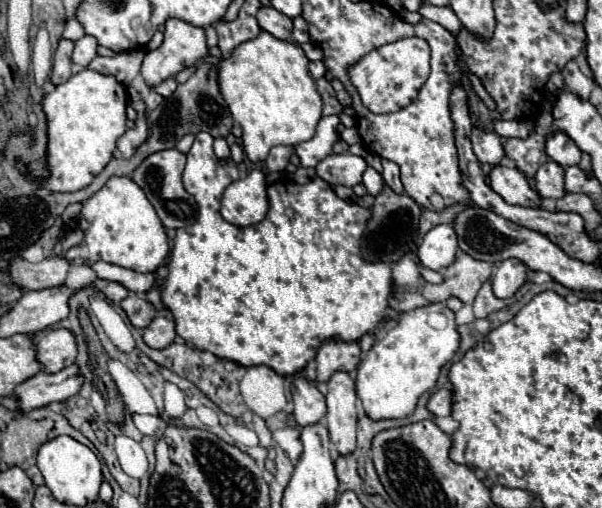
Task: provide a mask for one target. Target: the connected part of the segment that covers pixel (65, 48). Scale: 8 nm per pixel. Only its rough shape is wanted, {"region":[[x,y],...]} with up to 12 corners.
{"region":[[61,39],[53,57],[53,85],[71,77],[73,41]]}

